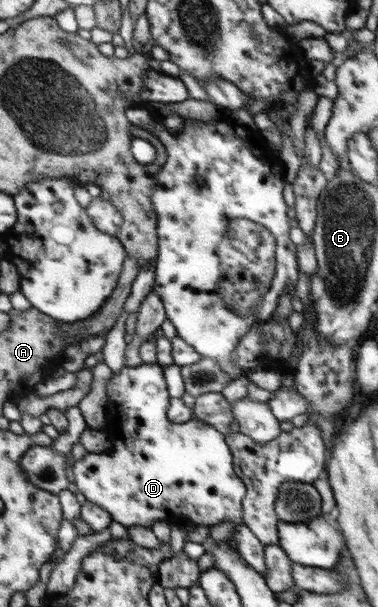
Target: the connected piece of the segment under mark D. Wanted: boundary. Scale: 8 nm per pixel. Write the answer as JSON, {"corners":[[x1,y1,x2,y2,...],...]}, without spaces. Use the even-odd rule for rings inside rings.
{"corners":[[145,365,135,367,123,366,117,374,112,374,106,381,106,429,114,429,119,435,119,441,124,443,131,457,125,459,99,459,99,457,81,457,74,461,70,471,71,481,77,486,86,501,97,505,107,512,112,521,123,525,151,527,159,520,173,519,180,515,195,526,214,526,229,522,233,528,232,536,225,540,228,546,236,549,235,531,242,525,241,501,245,487,233,472,231,452,225,443,224,435,210,425,202,425,197,421,190,423,175,423,167,416,167,403,170,402,163,381,161,367]]}

